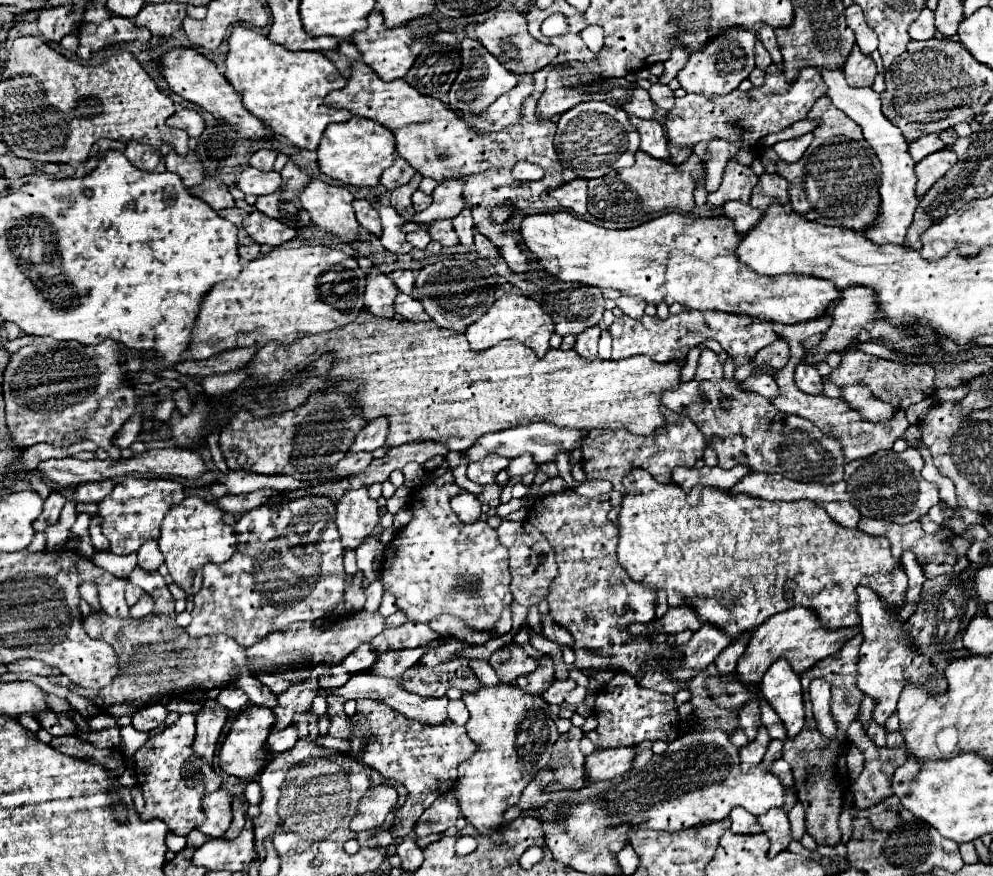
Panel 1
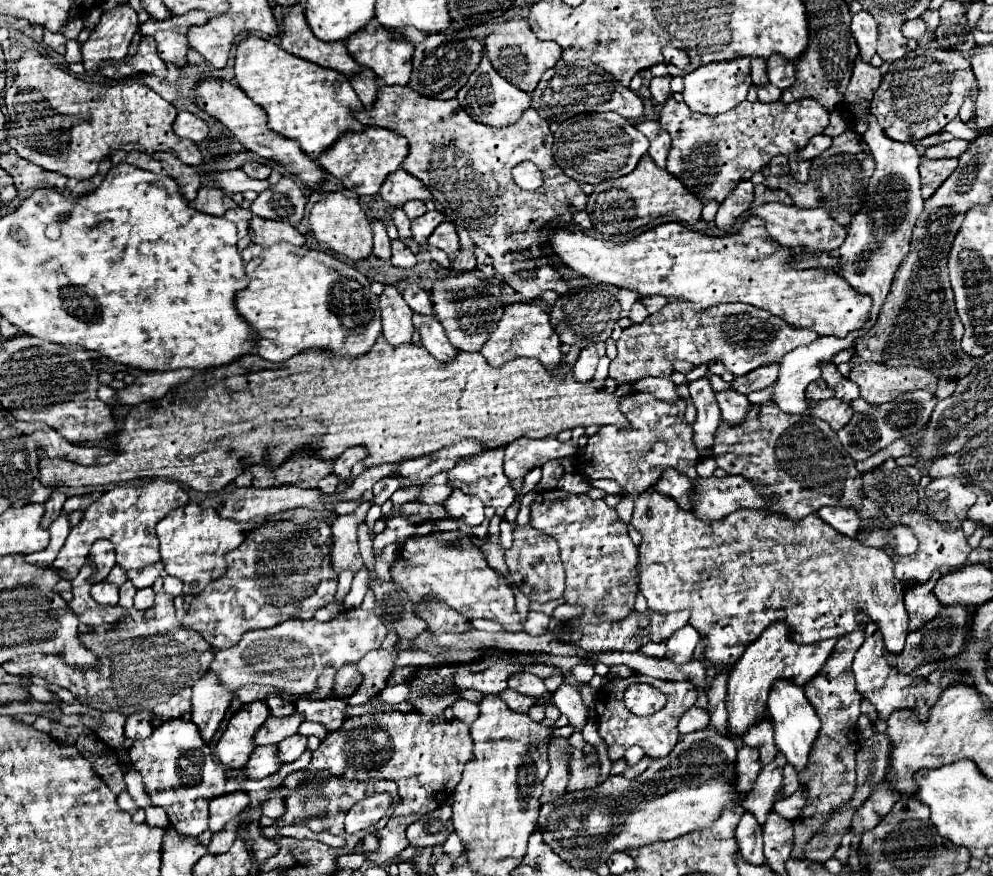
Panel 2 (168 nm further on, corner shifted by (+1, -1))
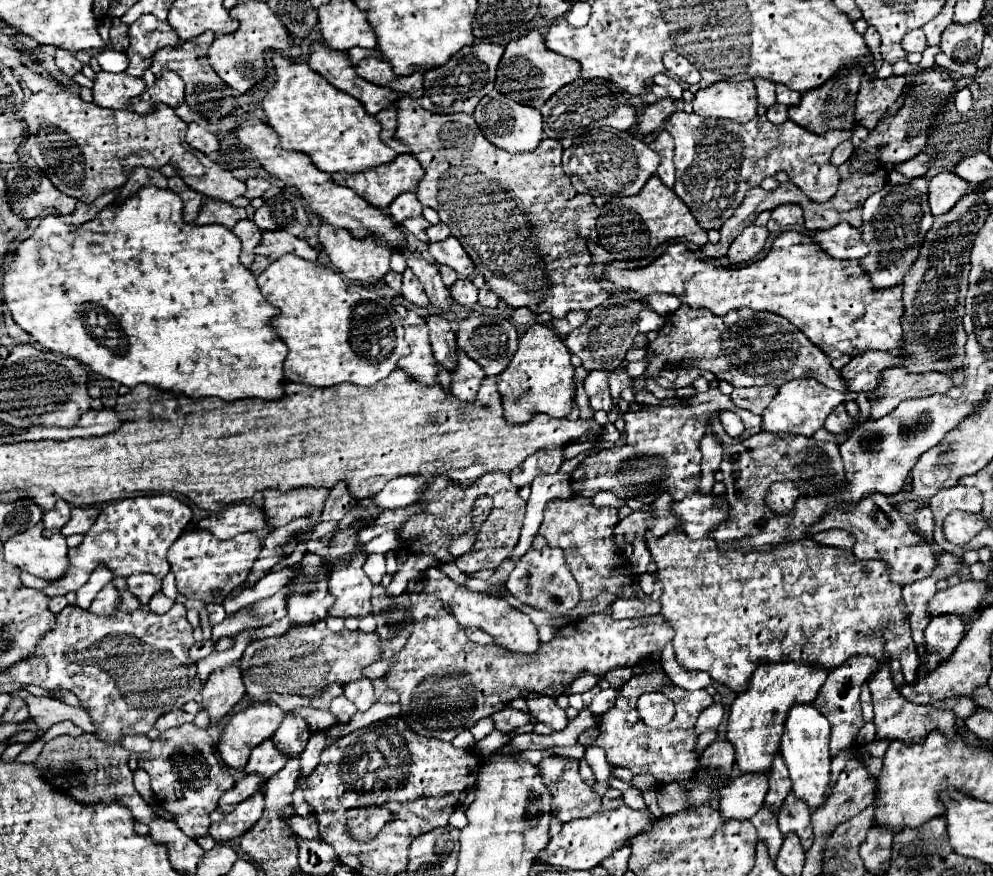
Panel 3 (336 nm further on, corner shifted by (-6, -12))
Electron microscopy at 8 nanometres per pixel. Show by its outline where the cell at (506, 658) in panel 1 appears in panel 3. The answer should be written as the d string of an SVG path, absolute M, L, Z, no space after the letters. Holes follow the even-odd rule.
M530 693L530 695L526 697L526 705L528 705L528 711L530 711L532 717L536 717L538 721L550 725L554 731L564 729L566 723L568 723L568 721L566 721L566 713L556 707L554 697Z

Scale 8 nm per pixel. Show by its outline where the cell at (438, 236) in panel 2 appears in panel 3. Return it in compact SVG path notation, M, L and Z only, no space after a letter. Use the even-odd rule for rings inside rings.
M448 237L440 243L432 243L430 255L436 259L436 263L452 267L458 273L458 277L462 277L462 279L470 277L474 273L474 263L456 237Z

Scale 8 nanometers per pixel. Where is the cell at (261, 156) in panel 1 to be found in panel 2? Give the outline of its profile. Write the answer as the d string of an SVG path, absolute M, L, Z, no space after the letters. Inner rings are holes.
M247 162L247 164L243 166L243 172L245 172L247 176L265 180L265 178L271 174L271 166L267 166L267 164L259 164L259 162Z

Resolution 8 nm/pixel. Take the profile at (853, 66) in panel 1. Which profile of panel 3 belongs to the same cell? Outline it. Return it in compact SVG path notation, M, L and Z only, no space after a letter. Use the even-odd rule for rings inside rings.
M864 75L856 99L856 123L872 131L892 107L892 103L902 95L906 83L908 79L898 75L892 75L888 79L870 79L870 75Z

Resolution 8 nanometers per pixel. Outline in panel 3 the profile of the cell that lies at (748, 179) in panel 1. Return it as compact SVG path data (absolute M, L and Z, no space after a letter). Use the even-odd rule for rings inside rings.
M764 211L758 215L758 219L754 219L730 245L728 249L728 257L730 263L746 263L750 261L756 253L760 253L764 249L764 241L768 237L768 229L766 229L766 221L770 219L770 211Z

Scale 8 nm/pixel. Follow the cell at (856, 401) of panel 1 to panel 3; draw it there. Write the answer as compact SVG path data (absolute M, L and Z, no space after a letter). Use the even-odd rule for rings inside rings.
M682 305L666 319L666 325L658 331L658 337L648 343L644 363L646 371L632 381L632 389L646 389L646 381L658 381L666 367L696 367L712 371L716 379L726 379L734 387L780 387L784 381L792 381L798 375L812 375L822 385L850 395L846 381L832 369L830 357L802 335L790 321L772 313L754 313L752 309L732 309L724 317L716 317L704 309L690 309Z

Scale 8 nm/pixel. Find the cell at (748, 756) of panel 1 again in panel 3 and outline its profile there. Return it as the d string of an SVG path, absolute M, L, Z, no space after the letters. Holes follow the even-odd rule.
M744 773L724 787L720 813L724 813L726 819L750 819L764 805L766 791L768 779L764 773Z

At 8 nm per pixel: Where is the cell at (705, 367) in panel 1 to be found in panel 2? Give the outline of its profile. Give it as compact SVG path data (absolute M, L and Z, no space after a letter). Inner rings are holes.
M699 378L689 384L691 400L697 408L697 418L693 422L693 444L699 450L699 458L707 458L709 450L713 448L715 432L721 424L719 404L715 400L715 392L709 386L707 378Z

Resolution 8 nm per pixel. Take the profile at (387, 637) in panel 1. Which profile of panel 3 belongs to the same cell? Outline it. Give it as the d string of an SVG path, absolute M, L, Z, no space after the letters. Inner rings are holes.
M364 677L364 679L358 679L356 683L348 683L344 687L344 695L356 703L358 711L368 711L374 703L374 685L372 685L372 679Z

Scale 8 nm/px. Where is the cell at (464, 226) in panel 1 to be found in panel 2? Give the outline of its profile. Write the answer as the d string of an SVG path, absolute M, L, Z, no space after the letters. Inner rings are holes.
M459 252L451 262L451 272L469 272L475 268L475 254L473 252Z

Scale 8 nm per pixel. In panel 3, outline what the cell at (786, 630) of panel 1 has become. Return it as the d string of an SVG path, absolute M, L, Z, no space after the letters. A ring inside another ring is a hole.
M780 661L780 663L762 663L750 677L746 691L738 693L730 707L726 739L736 749L736 765L742 773L766 773L772 755L780 751L780 735L784 729L784 715L792 703L812 703L828 677L828 669L796 663L796 661Z

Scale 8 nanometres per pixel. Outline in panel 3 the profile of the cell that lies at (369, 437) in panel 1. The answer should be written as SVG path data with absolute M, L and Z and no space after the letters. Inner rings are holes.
M344 481L336 483L324 503L324 511L322 511L322 521L340 521L344 517L344 513L356 505L356 499L350 495L348 487Z

